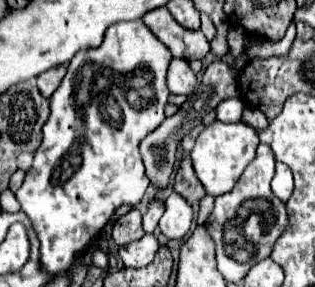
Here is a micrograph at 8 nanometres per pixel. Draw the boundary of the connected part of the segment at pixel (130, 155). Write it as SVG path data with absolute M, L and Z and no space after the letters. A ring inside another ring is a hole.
M138 19L110 25L98 49L76 53L76 57L70 61L66 73L70 87L58 87L50 97L52 113L42 129L42 145L34 153L34 163L26 173L24 185L16 191L22 211L30 217L32 227L38 233L42 253L40 261L46 271L68 271L74 259L92 245L100 229L110 221L120 205L140 203L146 187L150 185L150 179L146 177L138 145L166 119L166 71L170 59L172 55L166 45L162 45L162 41L158 41ZM86 79L92 79L92 87L72 87L72 83L82 83Z

